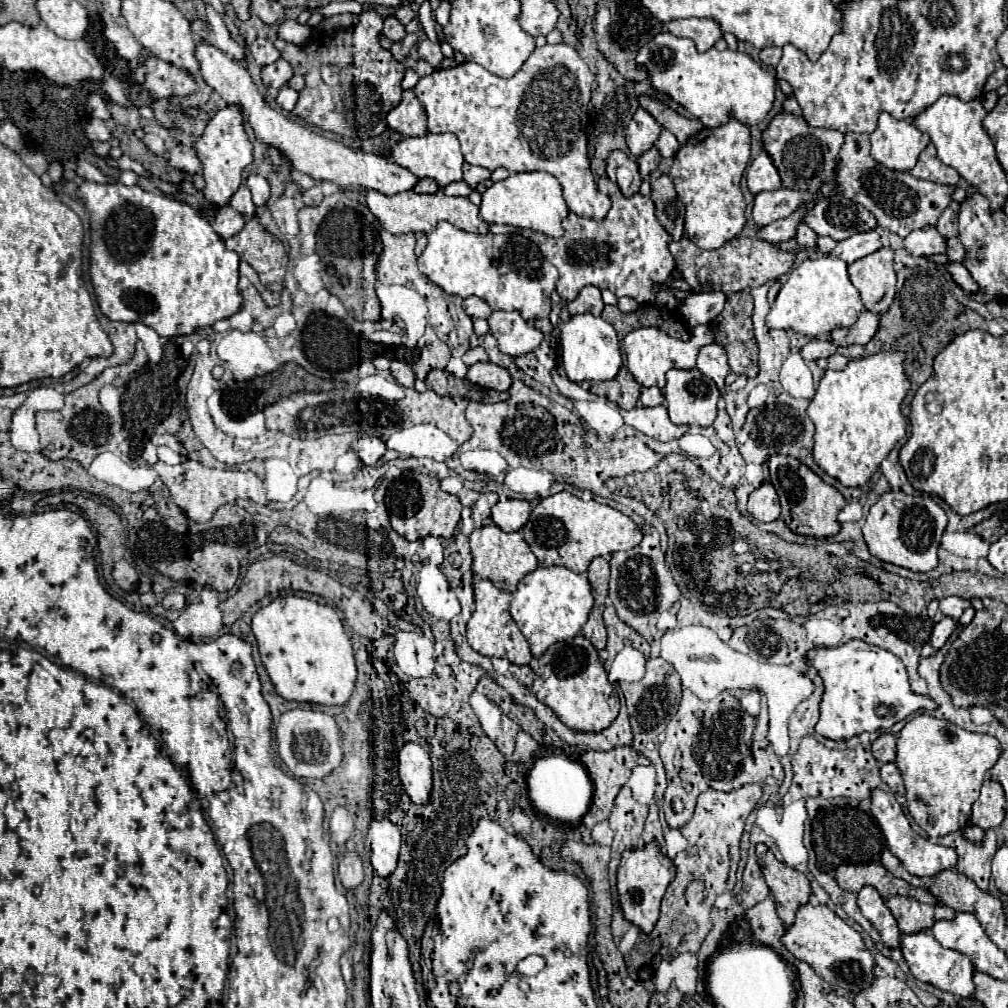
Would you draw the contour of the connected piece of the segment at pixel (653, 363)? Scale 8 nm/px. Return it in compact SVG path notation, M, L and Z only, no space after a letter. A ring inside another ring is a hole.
M699 325L691 331L691 339L689 341L681 341L675 337L669 337L667 333L661 333L655 327L641 327L635 329L631 333L625 335L623 339L623 349L627 355L627 367L633 373L633 377L637 379L637 383L641 383L643 387L665 387L665 373L669 369L693 369L695 361L697 361L697 349L714 342L714 335L709 325Z

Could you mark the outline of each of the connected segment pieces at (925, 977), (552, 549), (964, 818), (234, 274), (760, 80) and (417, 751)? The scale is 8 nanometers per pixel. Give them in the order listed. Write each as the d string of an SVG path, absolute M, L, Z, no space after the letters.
M929 931L905 935L901 939L901 951L903 951L903 957L909 965L911 975L917 981L929 983L941 991L949 991L955 997L971 997L973 995L973 979L971 979L973 965L971 965L969 957L965 957L953 949L945 949L941 943L937 943L937 939Z
M561 491L535 505L527 525L523 527L523 537L541 567L561 565L573 573L585 573L593 557L607 557L615 551L633 549L641 543L643 533L621 511L597 501L583 501L569 491Z
M927 713L913 717L897 735L897 757L895 757L895 765L899 767L905 783L905 799L907 799L909 815L931 839L943 837L953 831L961 831L971 819L971 805L979 797L979 789L985 781L985 773L997 763L999 755L1001 755L1001 745L991 735L965 731L949 721L937 719Z
M83 181L77 189L77 197L85 203L85 207L89 209L91 215L91 265L89 265L89 275L91 275L91 283L97 295L97 303L103 315L107 315L111 321L139 321L145 323L147 327L155 329L161 337L175 337L175 335L189 335L193 333L197 327L205 327L205 325L213 325L219 319L227 319L233 313L237 313L237 309L241 309L241 293L237 291L237 281L239 281L239 255L233 251L225 249L223 239L211 229L211 223L207 223L197 209L189 207L183 201L173 201L165 195L155 195L155 193L147 193L143 191L139 185L125 186L123 183L91 183L91 181Z
M663 31L639 49L635 61L637 67L647 69L655 91L665 93L675 103L683 105L705 127L719 127L729 119L757 125L765 119L775 101L775 77L741 51L717 51L711 47L709 51L699 53L691 39Z
M405 743L399 751L399 777L405 793L415 805L429 803L433 769L429 753L419 743Z

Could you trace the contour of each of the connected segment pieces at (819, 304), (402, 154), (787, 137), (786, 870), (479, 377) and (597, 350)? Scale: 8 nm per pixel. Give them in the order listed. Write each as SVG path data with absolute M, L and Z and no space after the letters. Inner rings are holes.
M827 255L807 259L787 275L787 281L771 305L767 325L771 329L793 329L807 337L819 337L821 333L831 333L839 327L851 327L863 309L865 307L861 303L861 297L855 285L849 281L847 263L833 255Z
M427 133L425 137L409 137L403 139L401 143L397 143L393 147L393 151L389 153L389 159L395 161L401 167L407 167L409 171L413 171L419 179L423 177L431 177L439 183L439 187L443 189L445 185L453 183L453 181L461 181L463 179L463 153L459 149L459 141L453 133Z
M785 111L777 113L763 131L763 151L777 167L783 187L807 193L819 193L821 185L835 181L835 171L839 167L839 149L843 141L845 135L841 131L811 127L803 117Z
M767 851L767 857L765 857L763 877L775 899L779 919L785 923L785 927L793 925L795 911L801 905L805 905L811 895L807 877L801 871L791 869L791 867L783 865L781 861L777 861L771 851Z
M475 363L467 371L467 379L479 387L495 389L495 391L507 391L511 387L509 371L493 365L493 363Z
M591 313L573 315L571 319L561 323L561 357L563 357L563 369L571 381L605 381L613 379L621 367L621 351L619 351L619 339L611 323L607 323L601 317L595 317Z

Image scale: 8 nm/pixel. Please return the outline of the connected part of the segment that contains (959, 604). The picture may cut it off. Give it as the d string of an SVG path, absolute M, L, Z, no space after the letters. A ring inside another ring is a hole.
M945 597L939 601L941 613L947 617L953 617L953 619L959 619L967 607L971 607L971 603L961 597Z

